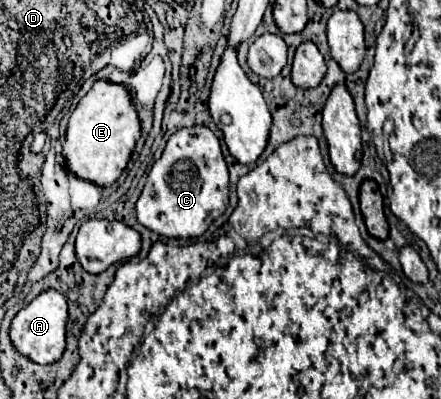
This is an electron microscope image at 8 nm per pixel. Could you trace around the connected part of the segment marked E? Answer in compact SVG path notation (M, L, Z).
M96 81L92 89L80 99L74 113L68 119L68 133L62 143L64 165L76 177L110 187L126 169L132 149L140 137L140 119L130 103L130 95L124 85L110 81Z

